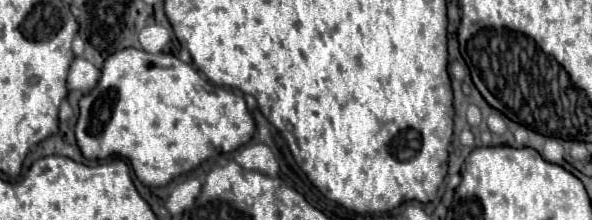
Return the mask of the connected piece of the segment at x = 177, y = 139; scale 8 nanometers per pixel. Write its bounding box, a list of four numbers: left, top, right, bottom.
[75,47,255,187]

